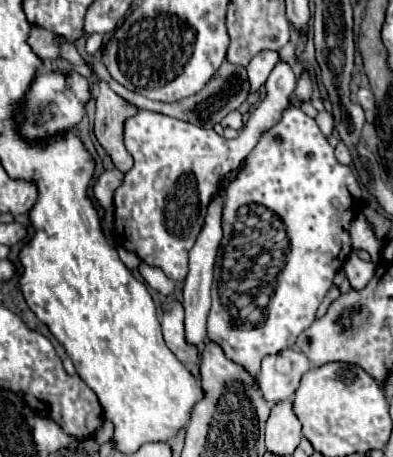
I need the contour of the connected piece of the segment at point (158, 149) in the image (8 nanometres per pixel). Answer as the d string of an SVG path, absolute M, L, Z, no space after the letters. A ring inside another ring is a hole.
M279 61L265 87L267 97L251 113L237 139L223 139L213 129L201 129L191 123L139 109L125 121L125 147L133 155L135 165L125 173L123 185L115 191L115 241L137 253L145 263L161 267L173 281L187 277L187 255L193 247L211 195L219 189L219 177L237 169L239 163L257 145L263 131L271 129L289 105L289 95L295 89L295 73L289 63Z

